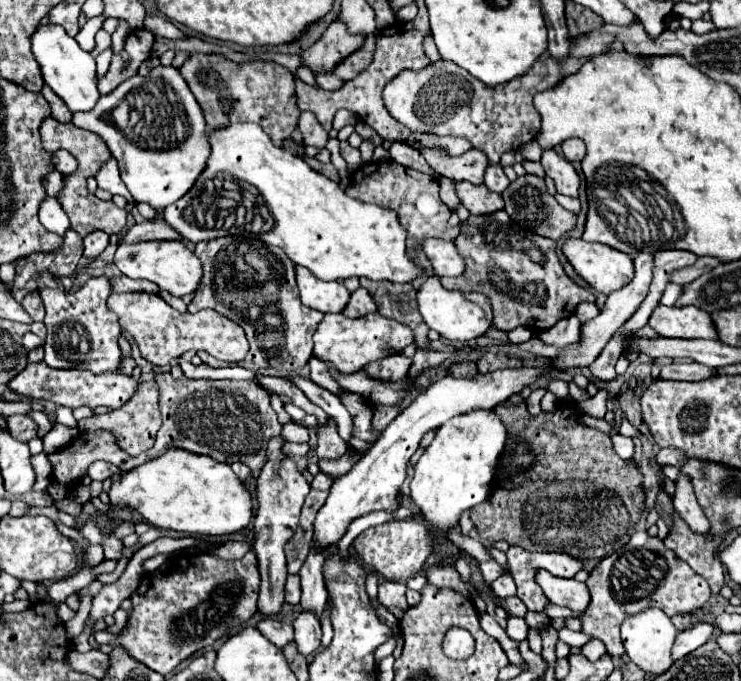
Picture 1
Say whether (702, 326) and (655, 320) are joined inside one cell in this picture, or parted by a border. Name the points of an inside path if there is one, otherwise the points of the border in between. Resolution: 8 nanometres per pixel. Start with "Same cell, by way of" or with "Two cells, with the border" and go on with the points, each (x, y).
Same cell, by way of (687, 320)

